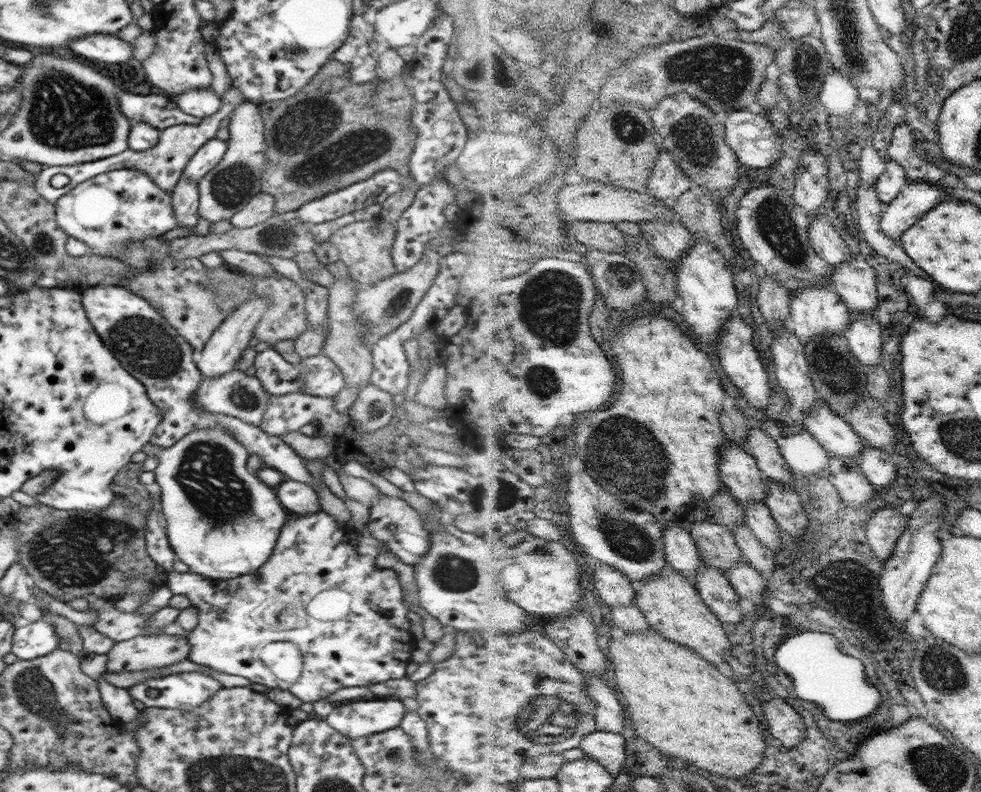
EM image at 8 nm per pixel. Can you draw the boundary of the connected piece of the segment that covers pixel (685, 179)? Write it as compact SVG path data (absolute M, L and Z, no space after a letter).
M662 150L660 156L647 191L656 199L666 202L675 199L678 202L695 185L688 174L676 163L672 152Z

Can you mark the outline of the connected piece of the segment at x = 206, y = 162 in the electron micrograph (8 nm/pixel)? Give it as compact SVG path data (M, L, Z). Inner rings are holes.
M216 137L204 143L194 157L188 162L184 170L184 178L189 178L193 182L198 182L202 176L212 170L224 157L227 149L227 142Z

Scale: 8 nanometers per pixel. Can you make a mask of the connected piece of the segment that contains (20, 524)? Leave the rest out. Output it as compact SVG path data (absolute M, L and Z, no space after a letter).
M117 472L111 482L112 490L116 488L118 482L130 484L126 498L115 498L106 509L98 512L58 510L40 502L36 502L34 506L21 506L18 514L12 518L12 521L16 523L16 531L21 536L20 546L16 546L18 547L18 560L15 562L22 563L22 567L28 571L35 586L62 602L88 595L108 601L120 596L121 592L126 590L124 581L130 578L142 578L146 582L156 582L158 564L148 556L144 538L148 530L146 518L148 512L154 508L154 501L152 501L154 498L140 483L139 478L128 480L124 478L124 474L120 478L120 472Z

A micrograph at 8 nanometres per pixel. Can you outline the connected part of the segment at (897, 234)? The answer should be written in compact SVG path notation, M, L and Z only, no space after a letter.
M911 181L884 214L884 231L893 240L901 243L906 230L920 222L928 214L928 210L933 210L934 206L948 198L945 188L938 183Z

